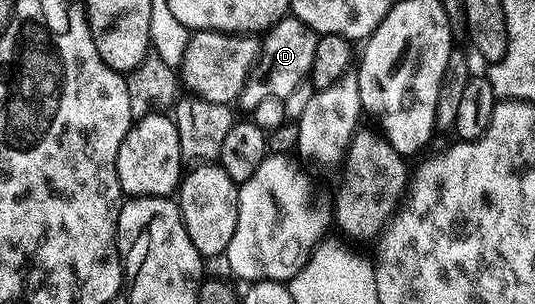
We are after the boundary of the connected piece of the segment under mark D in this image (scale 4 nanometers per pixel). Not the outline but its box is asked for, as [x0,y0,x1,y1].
[239,17,318,113]

